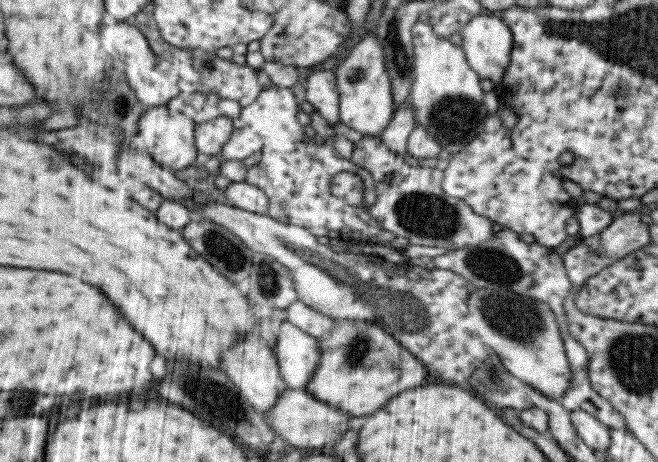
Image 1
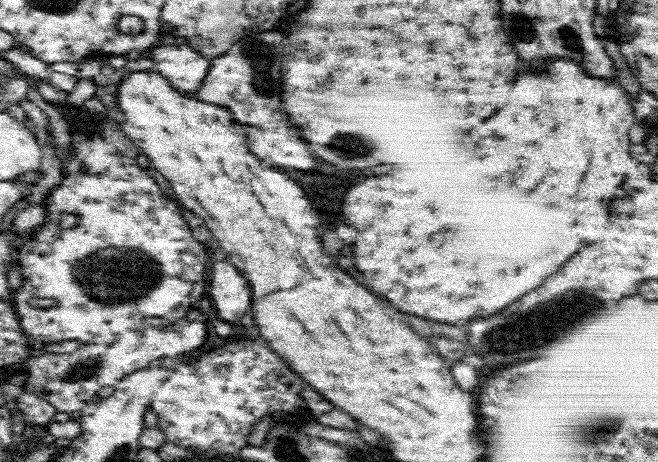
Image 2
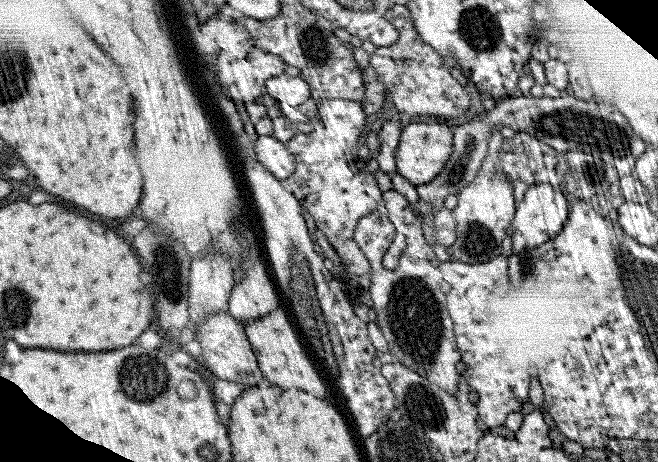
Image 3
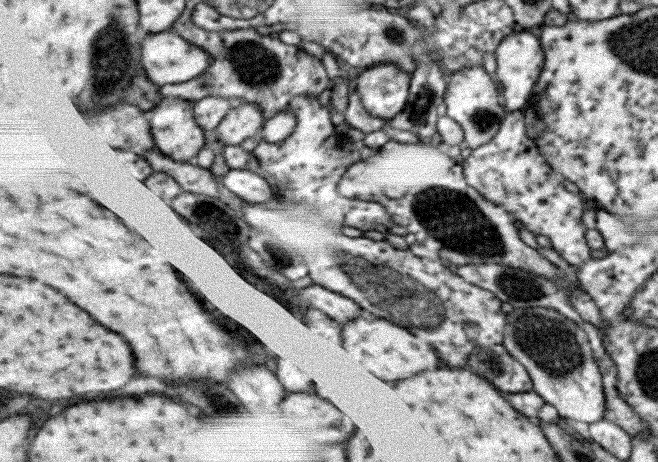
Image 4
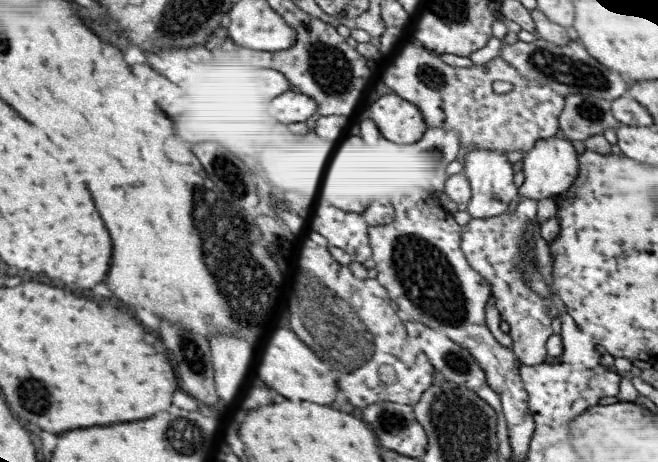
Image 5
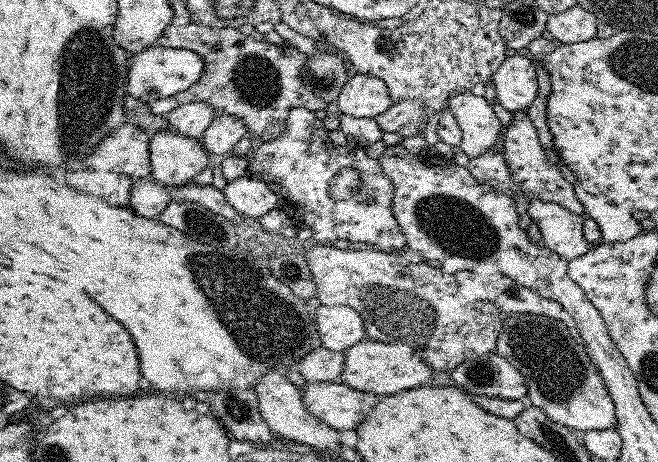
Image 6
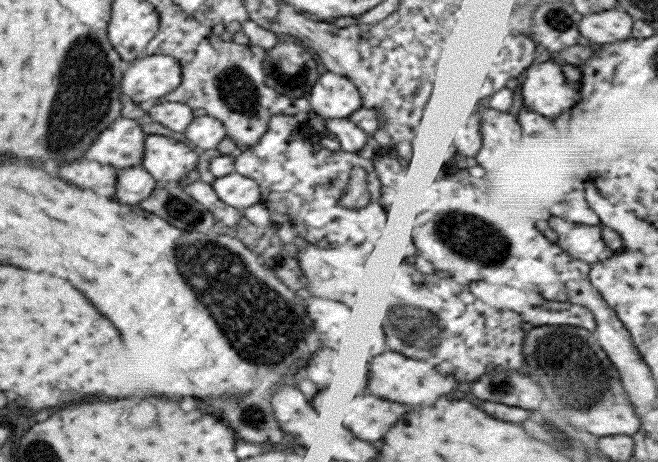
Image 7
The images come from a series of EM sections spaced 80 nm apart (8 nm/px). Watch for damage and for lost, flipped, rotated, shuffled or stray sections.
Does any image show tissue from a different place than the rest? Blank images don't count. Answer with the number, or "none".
2

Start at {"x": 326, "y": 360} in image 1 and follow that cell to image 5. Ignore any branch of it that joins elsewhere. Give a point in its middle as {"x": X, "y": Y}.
{"x": 282, "y": 362}

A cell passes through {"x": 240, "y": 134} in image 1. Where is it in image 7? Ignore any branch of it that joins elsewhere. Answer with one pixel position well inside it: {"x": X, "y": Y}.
{"x": 205, "y": 133}

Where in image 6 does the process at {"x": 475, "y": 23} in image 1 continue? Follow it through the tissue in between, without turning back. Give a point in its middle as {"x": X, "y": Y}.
{"x": 515, "y": 83}

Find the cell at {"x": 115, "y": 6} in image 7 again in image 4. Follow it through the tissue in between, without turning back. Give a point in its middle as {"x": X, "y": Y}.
{"x": 161, "y": 3}

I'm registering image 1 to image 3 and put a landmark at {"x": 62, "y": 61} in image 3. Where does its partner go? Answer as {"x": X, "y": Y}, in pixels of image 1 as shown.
{"x": 14, "y": 300}

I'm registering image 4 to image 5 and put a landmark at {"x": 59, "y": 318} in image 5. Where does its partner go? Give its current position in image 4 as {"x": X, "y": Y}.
{"x": 110, "y": 430}

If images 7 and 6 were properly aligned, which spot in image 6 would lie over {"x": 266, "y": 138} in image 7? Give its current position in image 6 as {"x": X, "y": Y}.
{"x": 284, "y": 138}

